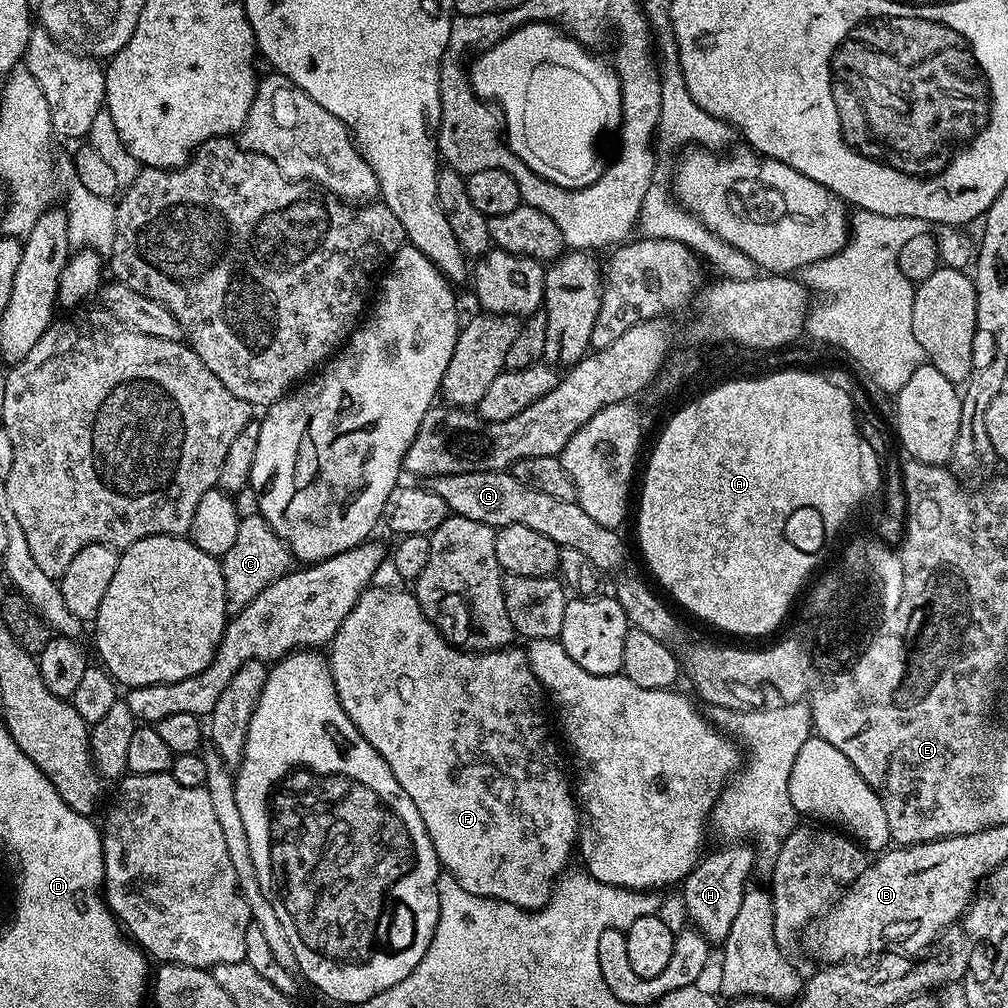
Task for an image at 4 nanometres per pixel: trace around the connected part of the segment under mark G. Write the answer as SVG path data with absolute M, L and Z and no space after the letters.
M511 471L434 476L430 487L438 498L444 499L449 513L474 518L474 522L482 522L497 530L506 526L528 525L560 547L581 550L601 572L616 569L624 560L624 542L617 529L599 526L577 502L543 494Z

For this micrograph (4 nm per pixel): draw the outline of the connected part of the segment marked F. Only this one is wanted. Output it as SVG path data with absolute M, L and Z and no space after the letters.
M369 586L358 598L354 610L346 614L342 626L332 639L330 651L326 659L328 669L332 672L332 681L338 694L338 702L342 702L342 710L358 726L362 738L386 758L386 766L398 778L398 786L410 794L410 802L418 806L418 814L422 814L422 822L426 826L426 834L430 834L430 842L434 842L434 850L440 859L441 869L451 879L462 886L471 896L490 898L497 902L510 902L519 908L535 910L543 908L551 898L561 876L569 867L568 859L574 856L578 848L578 837L582 817L578 811L578 801L574 795L570 776L564 773L560 765L560 752L556 749L556 740L552 737L552 728L548 725L548 712L544 709L546 693L540 687L538 678L534 678L534 670L530 670L527 651L523 647L509 646L490 652L466 652L455 648L436 627L426 618L422 606L411 591L403 592L403 587L377 588Z

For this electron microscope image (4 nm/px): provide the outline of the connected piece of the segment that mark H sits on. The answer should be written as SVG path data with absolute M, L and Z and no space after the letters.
M732 842L729 848L720 848L703 857L682 882L684 888L684 912L689 916L691 927L708 939L709 945L723 945L730 926L742 907L742 898L746 891L744 879L752 872L754 852L743 848L743 843Z

